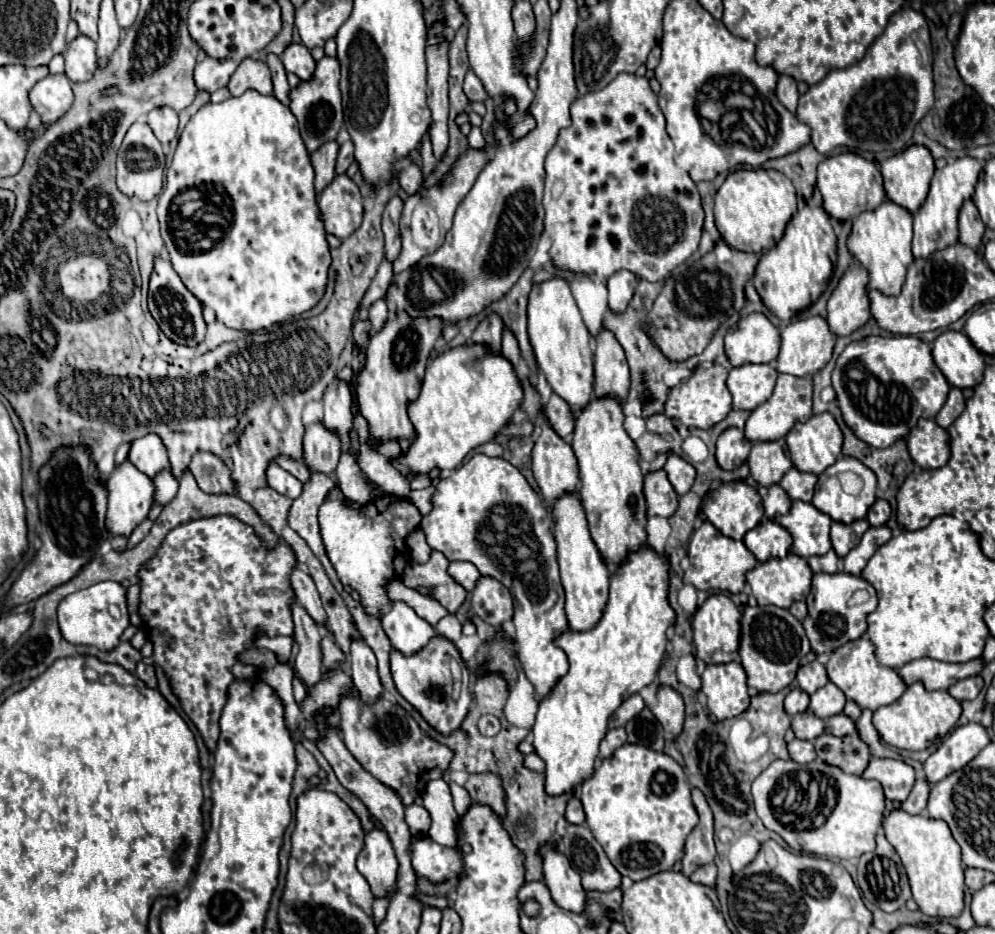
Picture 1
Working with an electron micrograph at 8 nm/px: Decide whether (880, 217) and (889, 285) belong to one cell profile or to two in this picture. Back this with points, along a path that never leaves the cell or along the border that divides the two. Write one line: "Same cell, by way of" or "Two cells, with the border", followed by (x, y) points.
Same cell, by way of (881, 281)

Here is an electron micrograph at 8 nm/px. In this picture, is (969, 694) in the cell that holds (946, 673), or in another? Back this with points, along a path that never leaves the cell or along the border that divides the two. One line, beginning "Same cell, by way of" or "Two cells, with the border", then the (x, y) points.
Two cells, with the border (948, 691), (948, 689), (953, 684), (956, 684), (959, 680), (963, 680), (963, 678), (968, 678), (969, 676), (980, 675)

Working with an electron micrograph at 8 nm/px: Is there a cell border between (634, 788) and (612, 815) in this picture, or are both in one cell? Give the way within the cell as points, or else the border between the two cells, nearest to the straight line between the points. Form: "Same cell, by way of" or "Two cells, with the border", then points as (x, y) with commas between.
Same cell, by way of (620, 801)

